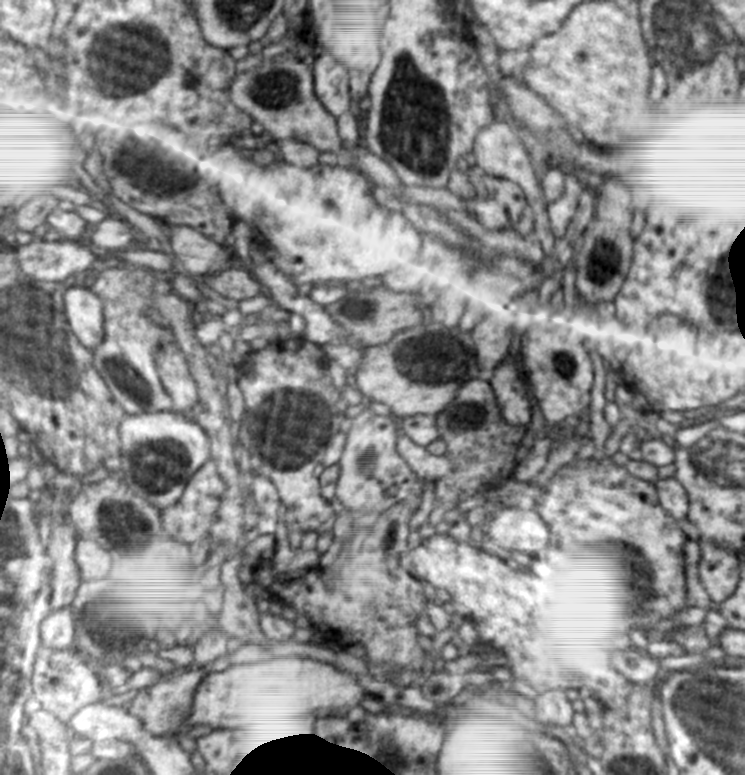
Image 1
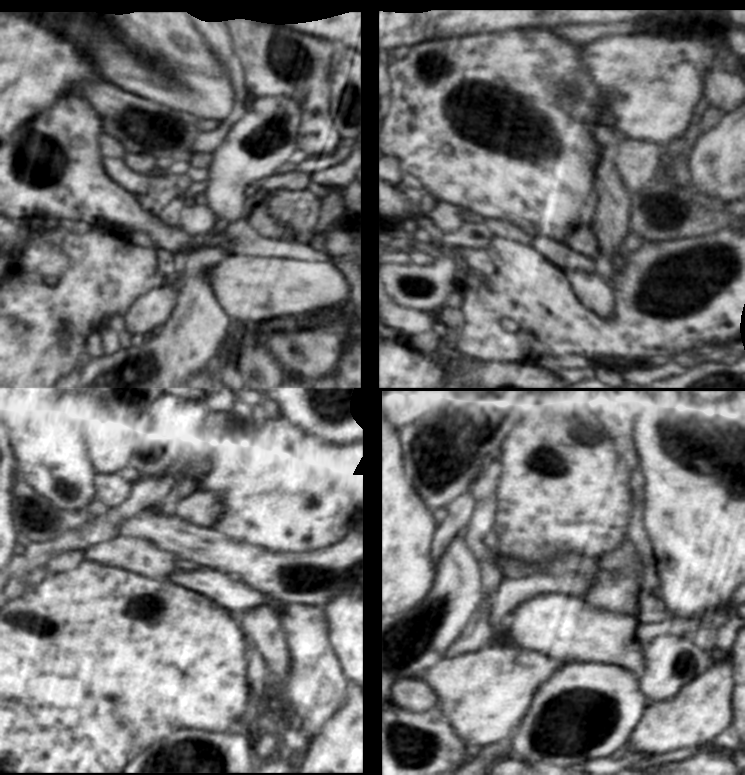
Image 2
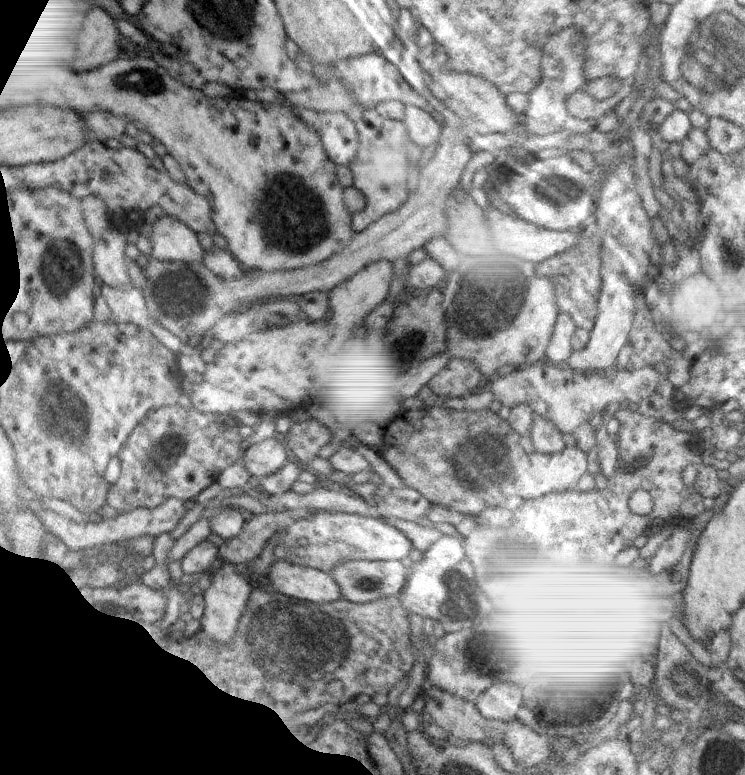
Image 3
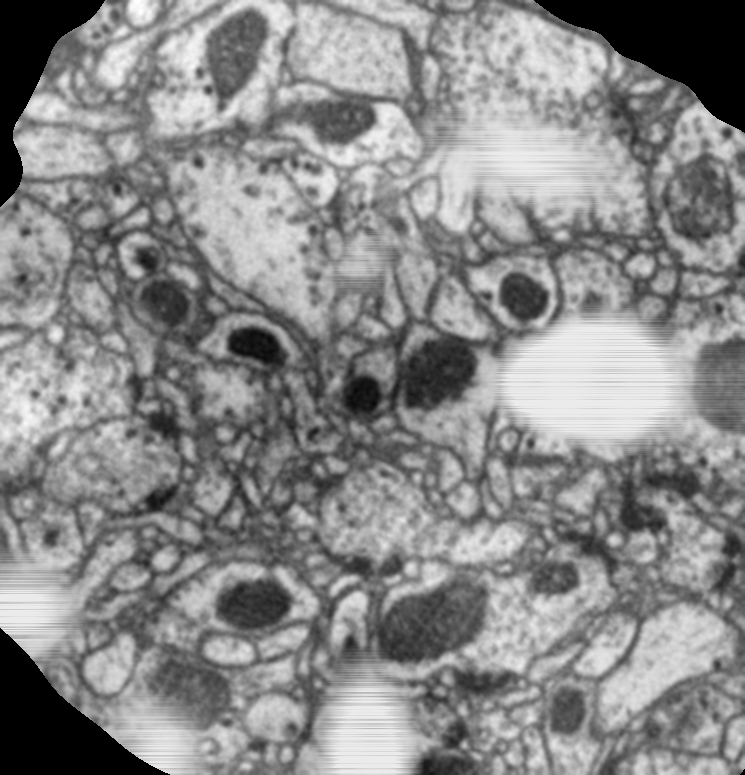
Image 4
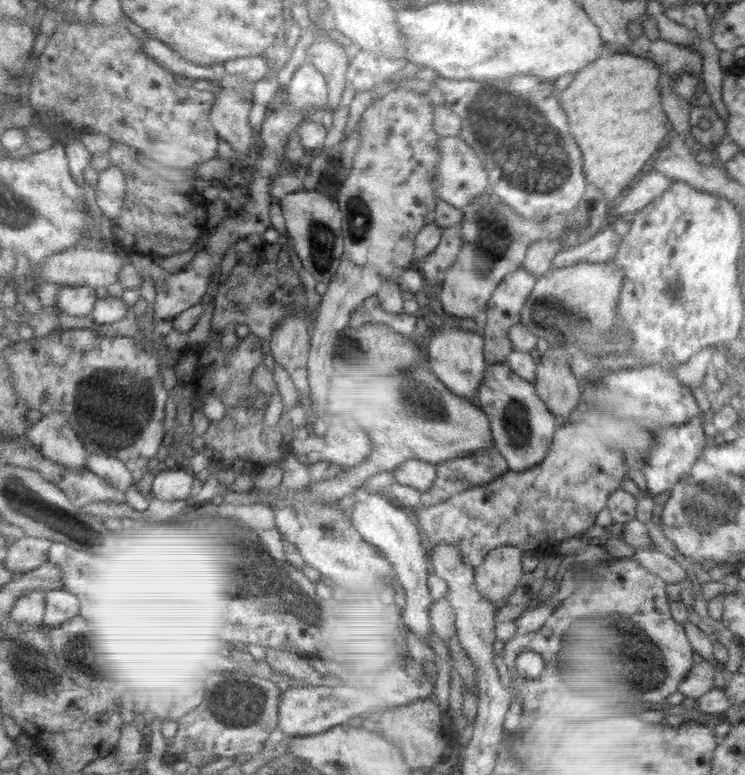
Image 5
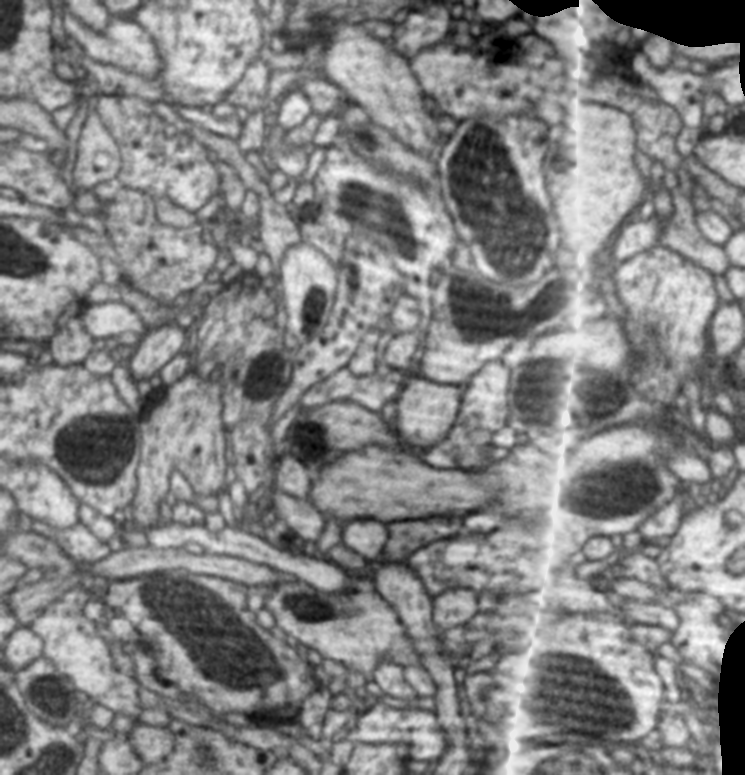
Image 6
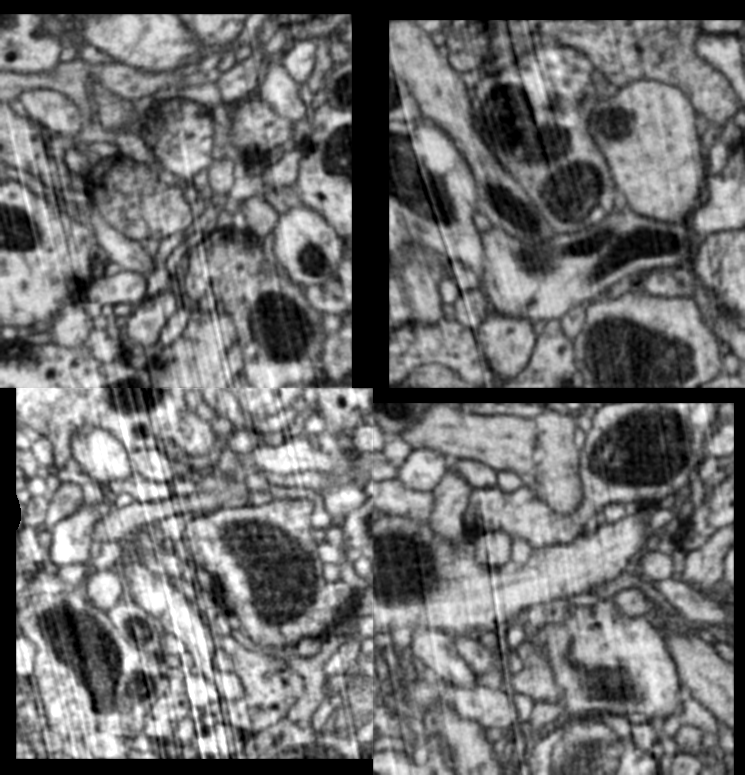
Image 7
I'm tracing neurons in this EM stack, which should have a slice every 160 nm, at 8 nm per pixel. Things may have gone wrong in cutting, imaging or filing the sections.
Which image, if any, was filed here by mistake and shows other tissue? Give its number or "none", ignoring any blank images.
2

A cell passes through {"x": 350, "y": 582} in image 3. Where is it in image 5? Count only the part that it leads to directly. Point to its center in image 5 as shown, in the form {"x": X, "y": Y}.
{"x": 120, "y": 477}

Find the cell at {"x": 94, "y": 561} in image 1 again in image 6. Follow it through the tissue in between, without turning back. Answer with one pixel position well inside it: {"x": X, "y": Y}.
{"x": 22, "y": 648}

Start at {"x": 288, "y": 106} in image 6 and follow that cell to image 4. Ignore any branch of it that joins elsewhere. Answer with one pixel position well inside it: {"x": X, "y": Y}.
{"x": 140, "y": 253}

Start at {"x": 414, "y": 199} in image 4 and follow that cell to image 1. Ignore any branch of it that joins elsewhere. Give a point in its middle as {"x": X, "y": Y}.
{"x": 559, "y": 214}

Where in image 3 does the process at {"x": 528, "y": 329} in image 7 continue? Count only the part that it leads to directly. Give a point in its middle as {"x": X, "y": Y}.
{"x": 515, "y": 235}

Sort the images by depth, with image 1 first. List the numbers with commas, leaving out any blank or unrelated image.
1, 3, 4, 5, 6, 7

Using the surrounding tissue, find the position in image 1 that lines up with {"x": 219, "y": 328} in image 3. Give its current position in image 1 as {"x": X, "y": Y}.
{"x": 294, "y": 152}

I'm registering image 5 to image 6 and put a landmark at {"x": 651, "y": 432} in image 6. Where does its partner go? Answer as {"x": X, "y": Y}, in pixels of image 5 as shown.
{"x": 665, "y": 374}

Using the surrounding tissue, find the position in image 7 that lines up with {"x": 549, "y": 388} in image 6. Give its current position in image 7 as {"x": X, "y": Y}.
{"x": 605, "y": 345}

